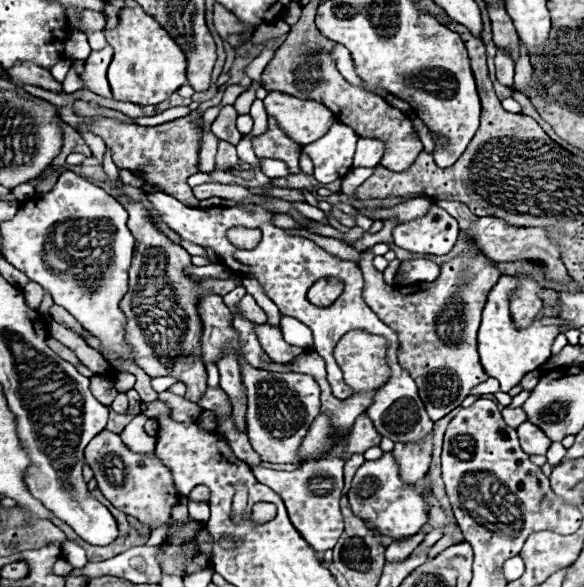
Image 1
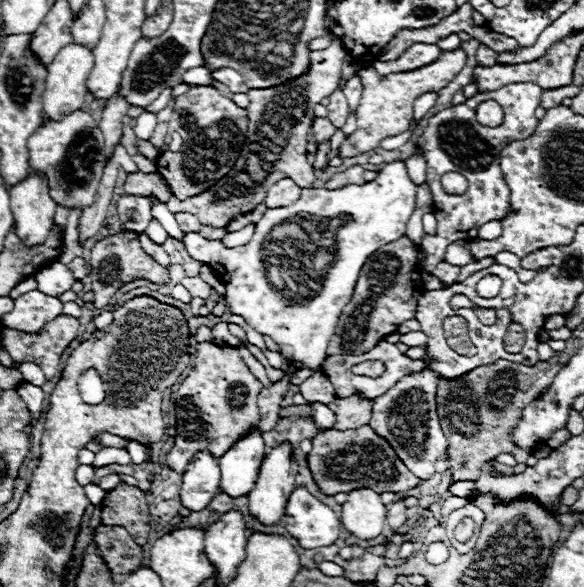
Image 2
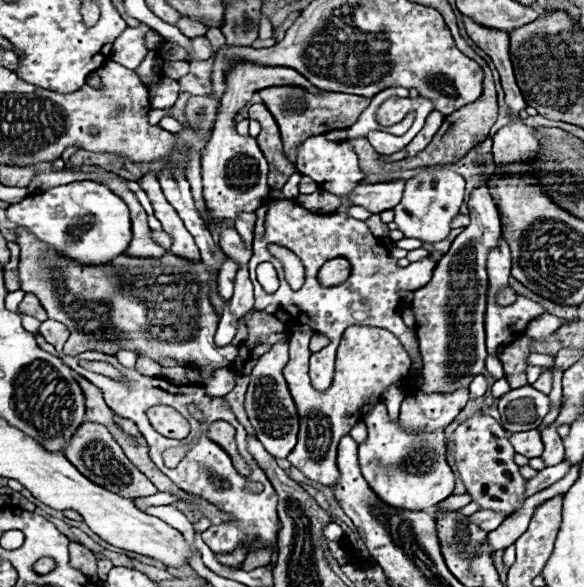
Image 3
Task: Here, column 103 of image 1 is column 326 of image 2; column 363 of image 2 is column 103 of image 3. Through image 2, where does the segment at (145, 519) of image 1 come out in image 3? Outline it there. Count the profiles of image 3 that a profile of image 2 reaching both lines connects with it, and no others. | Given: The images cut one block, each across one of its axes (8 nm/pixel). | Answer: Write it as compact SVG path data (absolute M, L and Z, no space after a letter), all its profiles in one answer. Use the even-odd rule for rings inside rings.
M84 422L76 432L76 436L72 436L72 440L68 442L68 448L64 454L84 476L88 476L88 480L92 480L94 484L100 484L102 488L106 486L110 492L116 492L128 498L152 496L158 492L156 486L124 456L122 448L114 442L112 434L100 424Z

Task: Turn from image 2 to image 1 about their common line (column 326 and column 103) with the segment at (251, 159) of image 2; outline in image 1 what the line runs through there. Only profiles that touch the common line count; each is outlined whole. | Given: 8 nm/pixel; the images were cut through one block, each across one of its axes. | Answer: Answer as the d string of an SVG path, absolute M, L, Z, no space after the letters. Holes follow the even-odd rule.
M104 46L102 50L92 50L90 56L86 58L86 66L84 66L84 74L82 74L86 88L98 96L104 96L104 98L112 98L108 78L106 78L110 60L112 60L110 46Z

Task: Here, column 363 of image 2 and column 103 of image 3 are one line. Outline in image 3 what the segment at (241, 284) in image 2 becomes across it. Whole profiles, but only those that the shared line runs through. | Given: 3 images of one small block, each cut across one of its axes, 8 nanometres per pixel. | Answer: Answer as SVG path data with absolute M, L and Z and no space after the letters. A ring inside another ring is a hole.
M92 180L70 182L36 196L28 196L6 208L6 218L32 232L56 254L82 266L110 264L116 256L128 250L132 240L128 206L120 196L110 192L110 188Z

